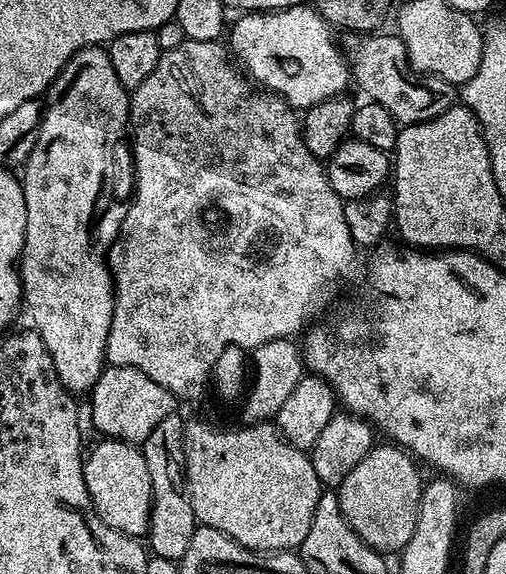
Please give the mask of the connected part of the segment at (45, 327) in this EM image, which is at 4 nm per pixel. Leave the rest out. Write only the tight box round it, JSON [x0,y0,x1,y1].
[18,47,130,395]

